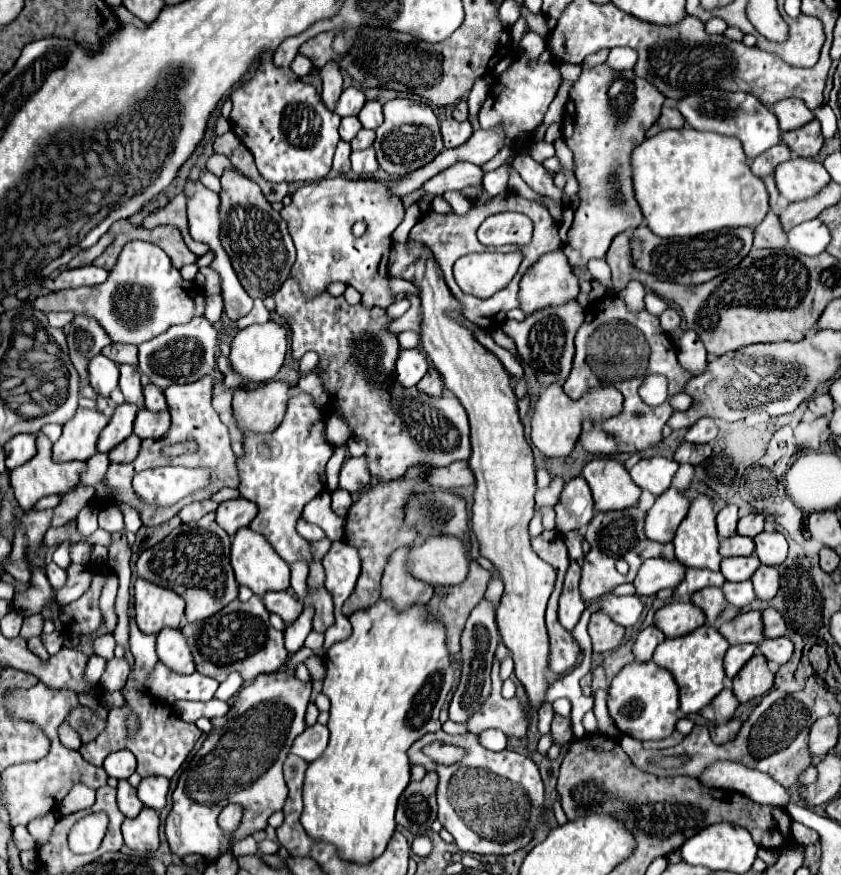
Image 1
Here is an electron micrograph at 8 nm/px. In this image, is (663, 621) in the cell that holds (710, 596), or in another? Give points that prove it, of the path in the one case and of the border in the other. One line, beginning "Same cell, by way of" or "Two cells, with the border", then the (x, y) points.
Two cells, with the border (690, 600), (691, 603), (693, 603), (693, 605), (696, 605), (697, 607), (699, 607), (699, 609), (703, 610), (703, 613), (706, 617), (706, 622)

